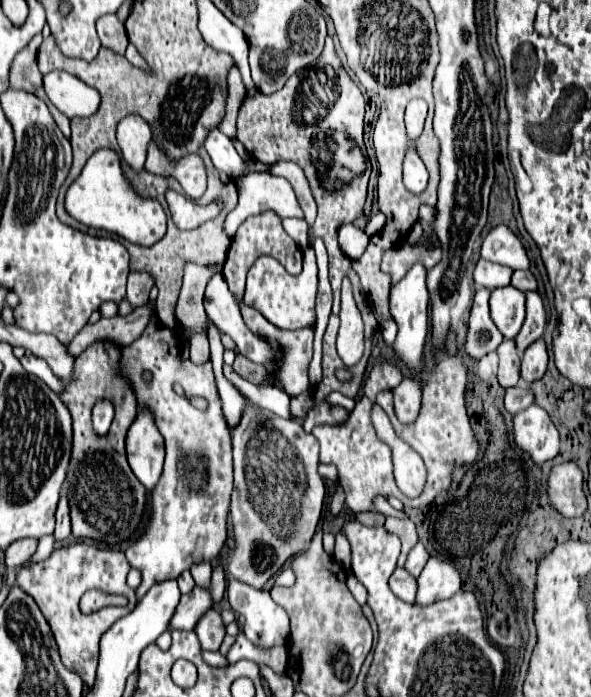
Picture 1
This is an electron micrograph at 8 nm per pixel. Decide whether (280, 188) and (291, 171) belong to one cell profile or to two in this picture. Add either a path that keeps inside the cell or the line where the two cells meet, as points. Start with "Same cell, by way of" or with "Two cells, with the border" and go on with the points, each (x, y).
Two cells, with the border (269, 172), (271, 174), (284, 177), (284, 179), (287, 179), (292, 184), (298, 203), (300, 204), (300, 207), (303, 211), (303, 217)

